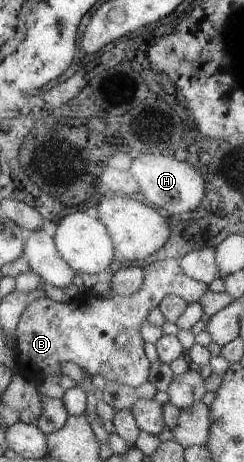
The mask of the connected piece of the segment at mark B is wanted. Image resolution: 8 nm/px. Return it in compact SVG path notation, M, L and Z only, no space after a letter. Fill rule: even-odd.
M165 259L151 263L144 271L144 281L139 290L129 296L117 296L109 298L94 296L92 293L81 293L68 303L51 301L47 296L31 301L20 313L16 324L16 361L21 366L29 367L43 375L60 375L60 366L65 363L73 363L84 370L89 377L100 376L106 382L116 382L131 388L138 387L148 382L150 363L143 352L143 344L139 331L141 324L148 313L167 296L173 295L185 299L187 304L197 302L203 293L208 291L208 285L190 279L179 268L176 259Z

